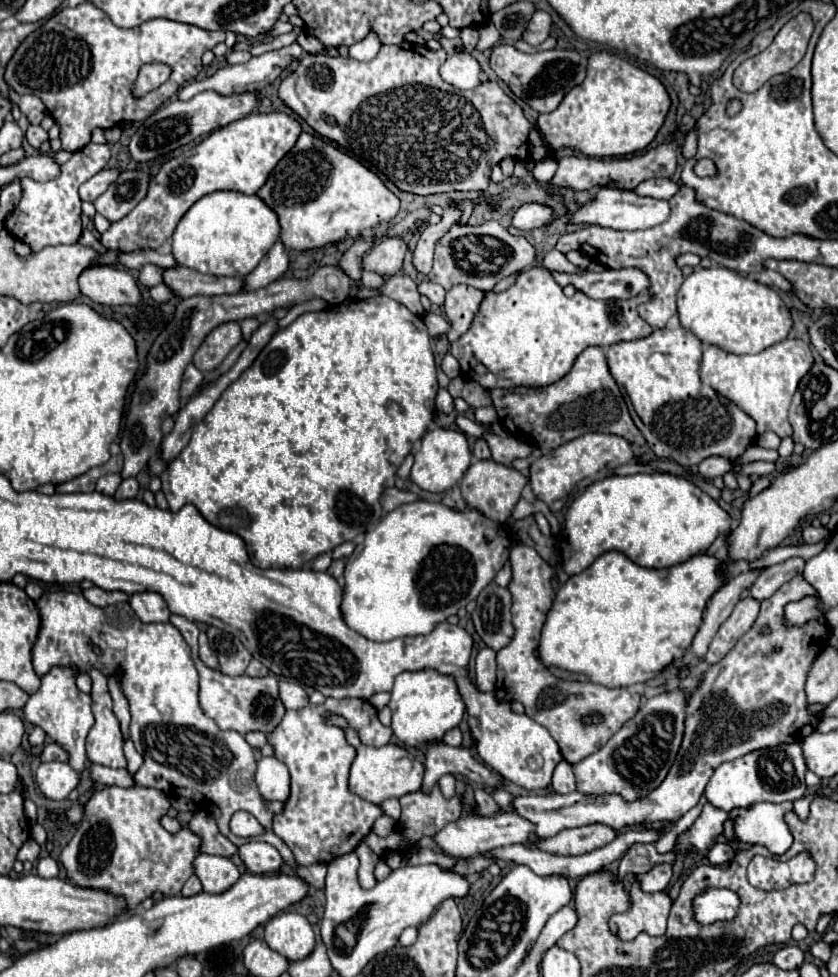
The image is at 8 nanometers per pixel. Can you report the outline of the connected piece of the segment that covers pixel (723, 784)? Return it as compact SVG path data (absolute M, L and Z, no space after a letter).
M800 743L758 749L734 761L722 763L708 781L704 795L712 805L724 811L730 811L732 807L746 807L758 801L770 801L770 803L796 801L802 799L806 793L804 773L806 773L806 763L802 757Z

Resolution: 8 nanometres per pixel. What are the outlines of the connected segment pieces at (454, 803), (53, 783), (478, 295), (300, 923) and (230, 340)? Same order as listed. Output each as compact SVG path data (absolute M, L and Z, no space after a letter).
M438 787L432 789L430 795L416 791L400 797L402 817L398 821L398 831L404 833L410 841L418 841L420 837L432 837L446 823L456 821L462 811L462 803L458 797L444 799Z
M62 761L40 763L40 767L36 771L36 783L48 799L62 801L68 797L68 793L72 789L78 787L80 773Z
M456 285L446 293L444 311L450 321L450 331L447 333L449 343L464 335L478 313L478 307L484 299L484 291L470 287L470 285Z
M284 911L266 923L264 941L270 949L288 957L290 961L300 961L314 949L314 931L304 915Z
M228 321L228 323L222 323L222 325L214 327L206 335L206 339L198 347L198 351L194 353L194 365L200 371L216 369L224 361L224 357L240 341L242 341L242 333L240 333L240 323L238 321Z

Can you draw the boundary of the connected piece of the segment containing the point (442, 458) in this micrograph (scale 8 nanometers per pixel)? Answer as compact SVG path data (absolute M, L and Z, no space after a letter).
M444 427L434 429L422 437L420 449L414 455L410 477L420 489L430 493L442 493L454 487L464 477L466 469L470 467L470 461L472 461L472 451L464 433L460 433L458 429L444 429Z

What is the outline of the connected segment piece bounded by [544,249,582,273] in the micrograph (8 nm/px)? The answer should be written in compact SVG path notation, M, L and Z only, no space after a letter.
M550 251L544 259L544 267L546 269L554 269L554 271L566 271L566 273L582 273L582 269L578 269L576 265L572 265L564 253L560 251Z

